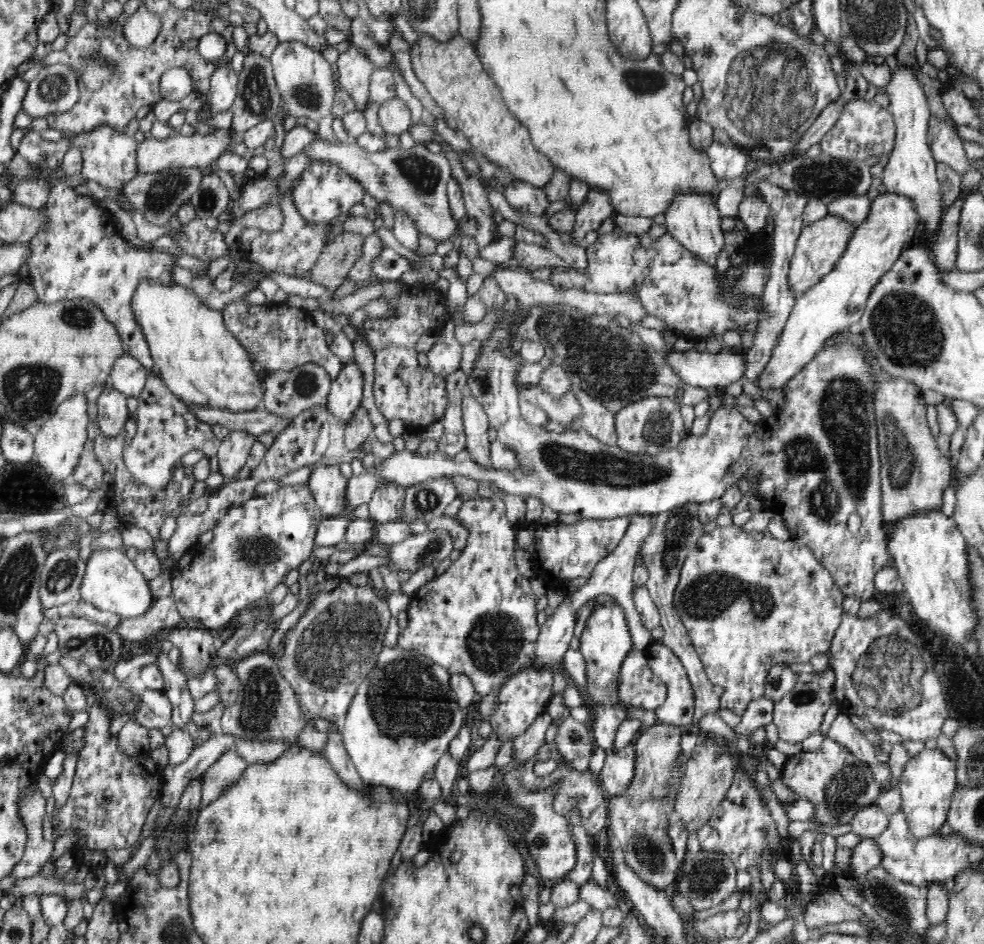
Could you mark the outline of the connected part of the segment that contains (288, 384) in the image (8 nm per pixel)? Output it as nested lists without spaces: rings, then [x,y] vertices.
[[[310,362],[304,364],[304,366],[296,366],[296,370],[290,370],[290,372],[284,370],[272,371],[265,378],[265,400],[262,404],[268,411],[292,419],[309,408],[326,407],[331,384],[332,378],[328,375],[327,370]]]

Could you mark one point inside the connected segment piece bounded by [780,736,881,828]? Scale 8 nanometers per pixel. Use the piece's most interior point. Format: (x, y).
(839, 785)

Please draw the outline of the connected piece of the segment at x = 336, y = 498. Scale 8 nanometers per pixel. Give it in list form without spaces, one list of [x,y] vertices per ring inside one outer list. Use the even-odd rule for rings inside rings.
[[[337,465],[320,466],[308,472],[309,489],[313,491],[314,500],[325,518],[342,516],[346,511],[346,486],[348,478],[342,475],[340,467]]]

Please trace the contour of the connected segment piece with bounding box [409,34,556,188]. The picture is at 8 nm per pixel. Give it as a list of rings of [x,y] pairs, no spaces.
[[[420,34],[409,50],[412,68],[430,97],[438,103],[450,123],[460,130],[472,149],[488,161],[508,169],[519,181],[543,188],[556,173],[555,165],[536,150],[528,130],[510,113],[494,80],[486,73],[475,45],[458,34],[444,43]]]

